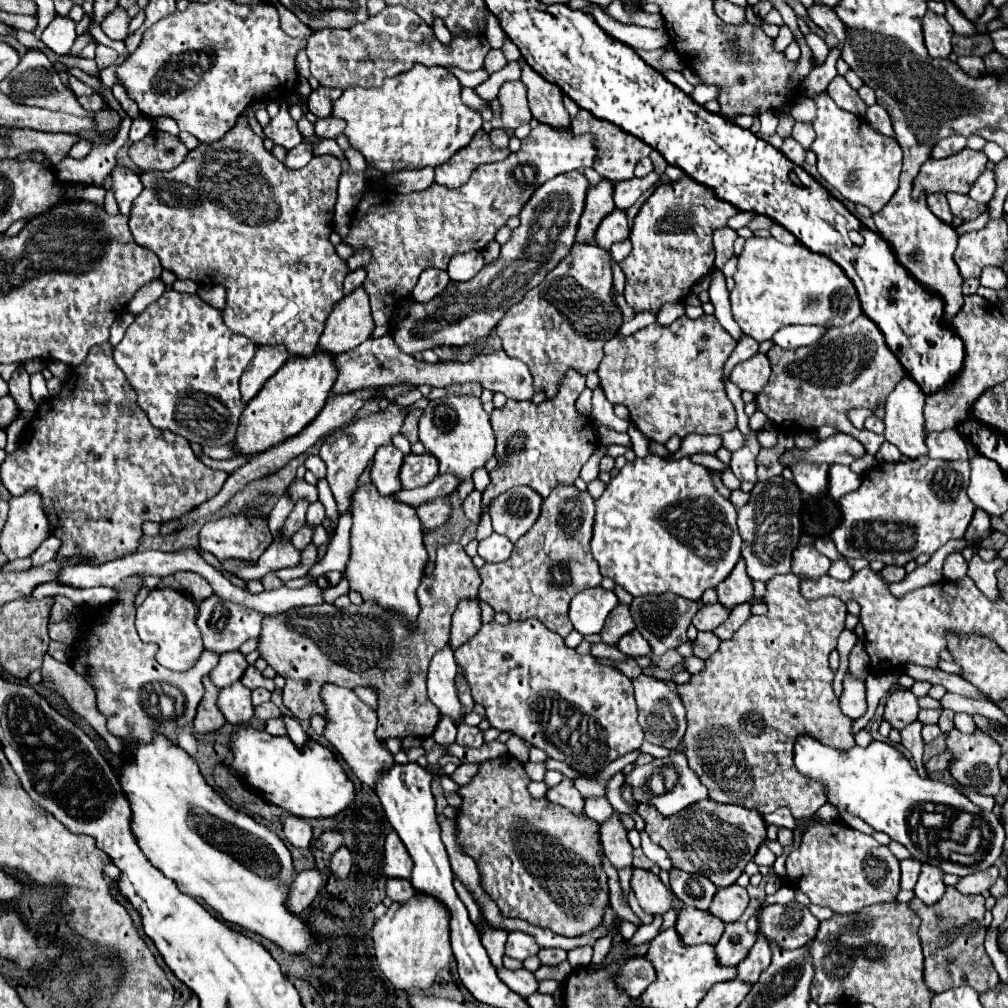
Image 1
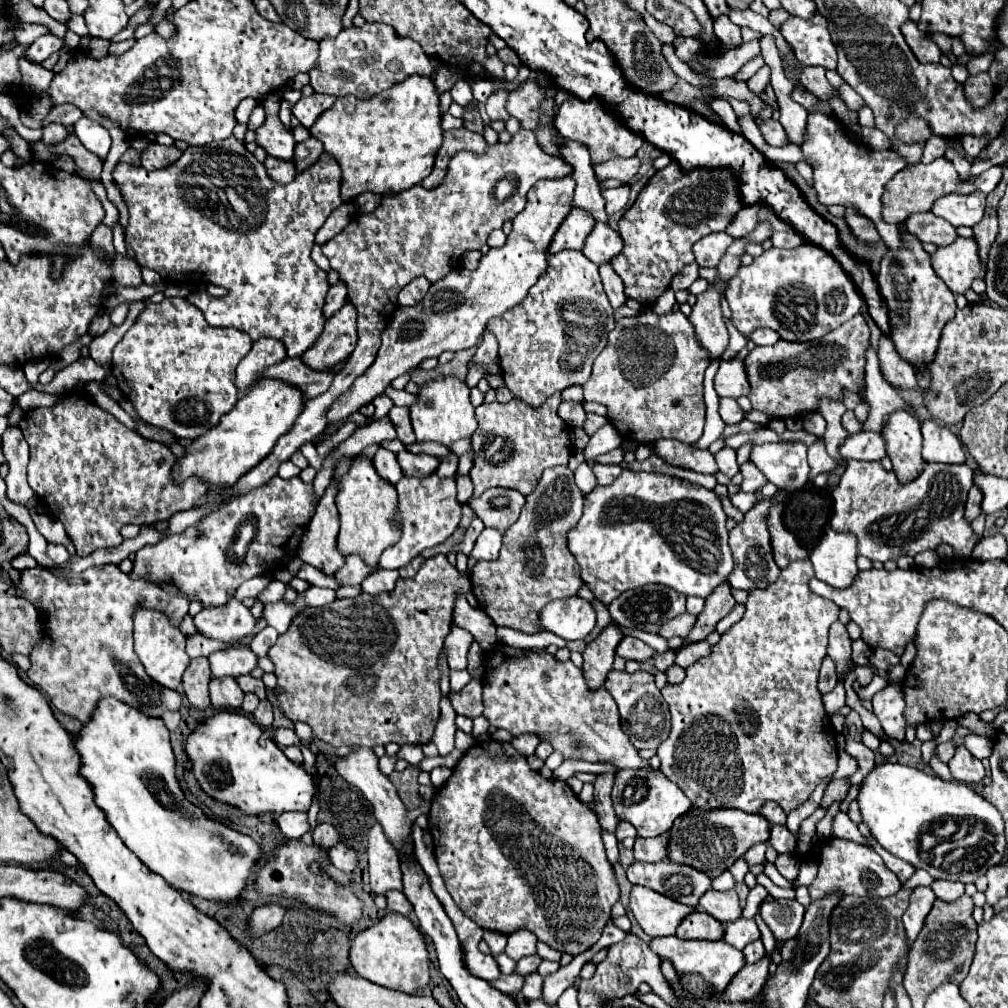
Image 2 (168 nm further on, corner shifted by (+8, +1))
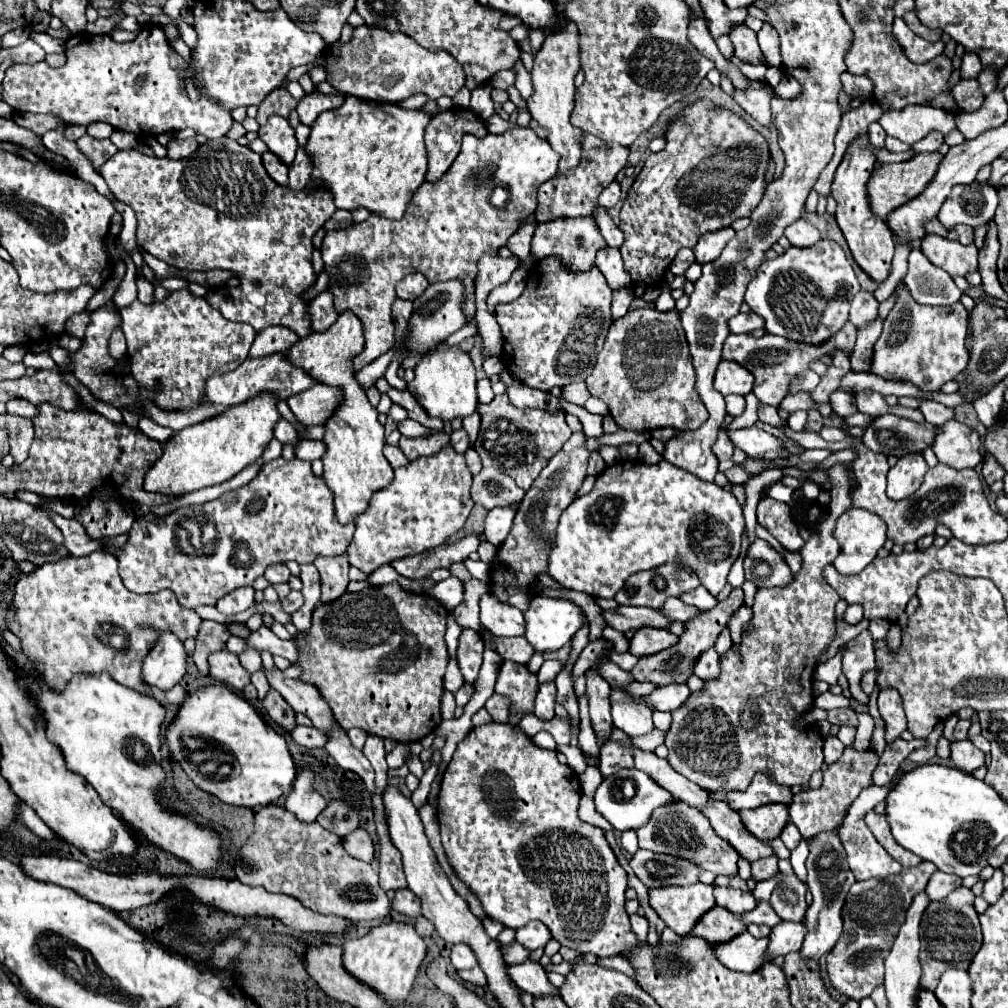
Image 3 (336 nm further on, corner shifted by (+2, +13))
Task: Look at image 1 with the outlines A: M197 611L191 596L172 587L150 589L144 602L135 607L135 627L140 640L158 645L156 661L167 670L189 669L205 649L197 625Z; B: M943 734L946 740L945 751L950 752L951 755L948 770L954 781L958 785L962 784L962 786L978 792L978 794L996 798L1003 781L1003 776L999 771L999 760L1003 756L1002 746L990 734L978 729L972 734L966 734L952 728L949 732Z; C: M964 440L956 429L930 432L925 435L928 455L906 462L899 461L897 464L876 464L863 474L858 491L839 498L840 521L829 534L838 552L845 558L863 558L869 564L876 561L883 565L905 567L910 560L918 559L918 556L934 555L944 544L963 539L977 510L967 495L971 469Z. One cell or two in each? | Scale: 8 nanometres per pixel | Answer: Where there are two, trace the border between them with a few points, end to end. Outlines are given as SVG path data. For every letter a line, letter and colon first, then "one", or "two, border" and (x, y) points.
A: one
B: one
C: two, border (927, 456), (947, 460), (968, 461)

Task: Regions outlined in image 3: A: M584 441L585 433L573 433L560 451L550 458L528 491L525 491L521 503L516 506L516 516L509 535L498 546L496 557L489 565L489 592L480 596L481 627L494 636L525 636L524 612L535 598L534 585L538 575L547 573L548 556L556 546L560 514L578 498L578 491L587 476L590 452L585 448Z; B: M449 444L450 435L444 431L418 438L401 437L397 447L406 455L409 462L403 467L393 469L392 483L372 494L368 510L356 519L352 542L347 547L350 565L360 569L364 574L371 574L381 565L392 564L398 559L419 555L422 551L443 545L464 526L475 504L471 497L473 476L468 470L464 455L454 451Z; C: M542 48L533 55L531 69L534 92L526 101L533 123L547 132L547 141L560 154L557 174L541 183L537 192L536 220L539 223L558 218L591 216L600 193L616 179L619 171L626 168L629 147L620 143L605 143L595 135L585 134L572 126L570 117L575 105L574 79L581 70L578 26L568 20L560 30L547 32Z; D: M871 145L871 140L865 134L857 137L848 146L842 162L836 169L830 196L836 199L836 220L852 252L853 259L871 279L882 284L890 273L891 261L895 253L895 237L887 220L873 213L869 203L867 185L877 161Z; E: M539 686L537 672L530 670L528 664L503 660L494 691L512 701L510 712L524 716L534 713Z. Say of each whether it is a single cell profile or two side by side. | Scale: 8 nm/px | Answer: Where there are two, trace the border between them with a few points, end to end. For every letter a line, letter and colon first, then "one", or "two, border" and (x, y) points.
A: two, border (488, 592), (500, 601), (512, 604), (523, 612)
B: two, border (448, 445), (446, 444), (436, 454), (420, 456), (409, 460)
C: two, border (584, 133), (581, 140), (582, 149), (579, 163), (571, 170), (557, 174)
D: one
E: one

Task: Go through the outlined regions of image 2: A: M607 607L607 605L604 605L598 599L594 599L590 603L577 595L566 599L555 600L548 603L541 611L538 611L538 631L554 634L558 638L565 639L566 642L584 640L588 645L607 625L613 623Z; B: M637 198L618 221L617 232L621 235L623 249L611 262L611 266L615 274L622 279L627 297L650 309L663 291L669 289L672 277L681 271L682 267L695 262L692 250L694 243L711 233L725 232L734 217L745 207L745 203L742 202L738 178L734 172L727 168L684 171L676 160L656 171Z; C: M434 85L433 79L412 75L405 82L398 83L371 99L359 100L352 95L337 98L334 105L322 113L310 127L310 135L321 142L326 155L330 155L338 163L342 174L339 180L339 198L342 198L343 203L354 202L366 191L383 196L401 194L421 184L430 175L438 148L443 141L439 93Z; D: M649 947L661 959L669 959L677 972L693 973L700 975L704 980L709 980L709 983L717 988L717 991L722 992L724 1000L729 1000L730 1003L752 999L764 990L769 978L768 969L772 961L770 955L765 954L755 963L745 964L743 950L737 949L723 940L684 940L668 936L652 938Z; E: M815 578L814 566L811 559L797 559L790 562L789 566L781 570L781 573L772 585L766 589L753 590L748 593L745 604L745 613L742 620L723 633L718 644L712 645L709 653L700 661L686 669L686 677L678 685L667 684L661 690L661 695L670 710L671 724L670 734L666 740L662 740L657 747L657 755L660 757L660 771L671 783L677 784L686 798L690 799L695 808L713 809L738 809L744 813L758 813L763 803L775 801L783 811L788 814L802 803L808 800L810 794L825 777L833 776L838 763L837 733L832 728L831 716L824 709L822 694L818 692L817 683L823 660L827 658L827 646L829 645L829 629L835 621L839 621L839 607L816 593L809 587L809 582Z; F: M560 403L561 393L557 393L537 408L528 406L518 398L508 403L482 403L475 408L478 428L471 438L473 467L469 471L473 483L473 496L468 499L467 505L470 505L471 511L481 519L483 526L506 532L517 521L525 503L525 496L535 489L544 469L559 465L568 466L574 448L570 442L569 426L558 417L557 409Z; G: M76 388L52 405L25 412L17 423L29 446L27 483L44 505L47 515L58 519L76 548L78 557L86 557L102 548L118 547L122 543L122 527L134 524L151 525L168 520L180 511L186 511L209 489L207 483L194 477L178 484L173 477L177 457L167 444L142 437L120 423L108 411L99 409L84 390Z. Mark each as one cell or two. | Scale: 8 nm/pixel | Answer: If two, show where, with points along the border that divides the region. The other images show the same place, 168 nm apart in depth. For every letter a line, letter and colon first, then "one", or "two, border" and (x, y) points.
A: two, border (591, 603), (596, 620), (592, 630), (584, 639)
B: one
C: one
D: two, border (744, 963), (729, 981), (723, 993)
E: one
F: two, border (473, 496), (479, 495), (487, 488), (493, 486), (513, 488), (524, 496)
G: one

